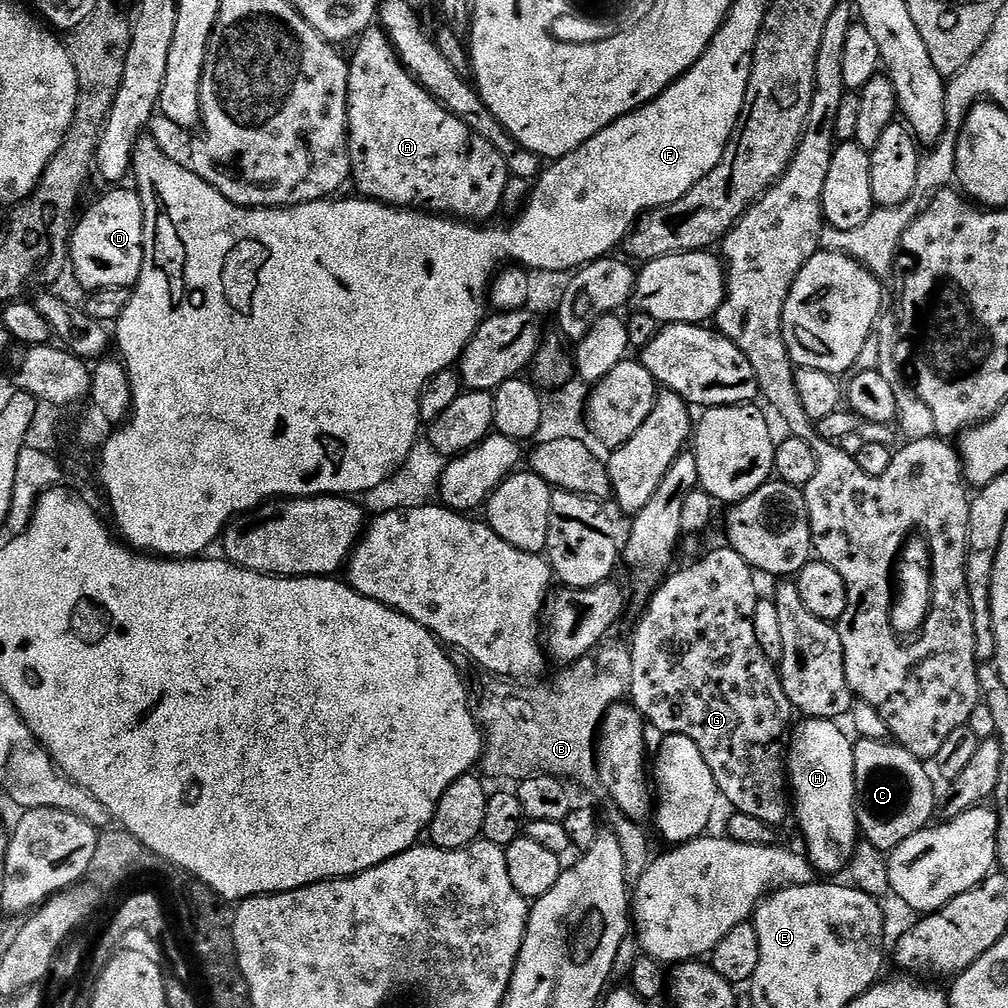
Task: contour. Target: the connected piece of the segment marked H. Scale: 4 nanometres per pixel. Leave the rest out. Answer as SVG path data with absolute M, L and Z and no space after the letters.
M801 719L801 724L791 729L786 744L786 771L790 792L794 797L794 820L800 823L800 832L808 843L806 855L817 873L840 872L849 867L858 843L856 827L856 779L854 778L854 744L834 720Z

